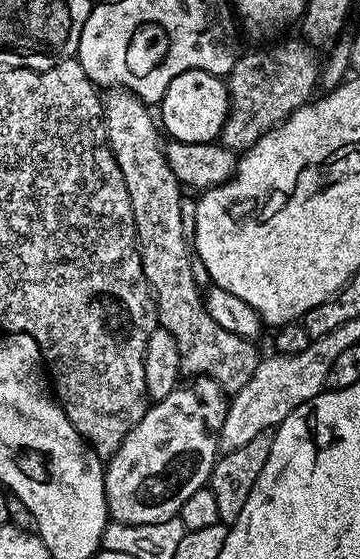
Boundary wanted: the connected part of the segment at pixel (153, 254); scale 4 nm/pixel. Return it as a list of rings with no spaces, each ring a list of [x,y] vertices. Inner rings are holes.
[[[124,89],[110,90],[103,99],[105,138],[131,197],[143,273],[157,303],[157,322],[175,337],[186,376],[213,379],[226,393],[235,393],[251,381],[262,356],[257,355],[256,342],[227,333],[207,313],[202,288],[193,276],[195,259],[187,234],[187,216],[181,211],[183,185],[167,161],[158,120],[149,111],[143,100]]]

